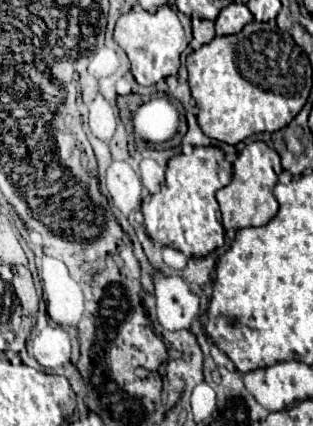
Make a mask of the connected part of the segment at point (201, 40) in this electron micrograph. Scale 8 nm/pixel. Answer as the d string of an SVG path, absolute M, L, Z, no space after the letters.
M206 19L192 20L192 48L198 50L204 44L208 44L216 34L214 34L214 22Z

